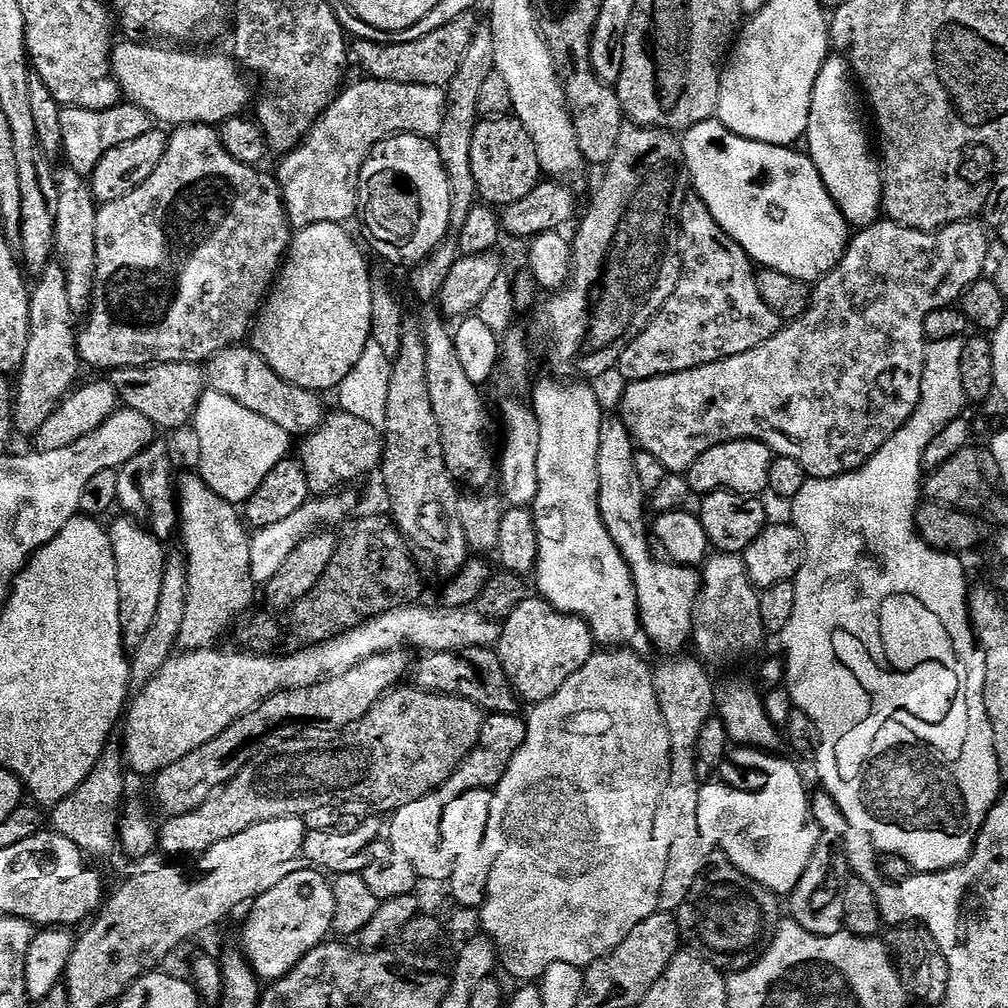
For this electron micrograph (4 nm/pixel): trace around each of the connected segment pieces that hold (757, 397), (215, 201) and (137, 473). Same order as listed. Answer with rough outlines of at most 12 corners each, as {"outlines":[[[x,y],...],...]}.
{"outlines":[[[884,218],[762,346],[634,380],[665,473],[757,440],[825,480],[920,401],[980,222]],[[185,124],[99,205],[92,368],[243,345],[294,235]],[[147,444],[117,471],[116,504],[161,542],[178,532],[172,452]]]}

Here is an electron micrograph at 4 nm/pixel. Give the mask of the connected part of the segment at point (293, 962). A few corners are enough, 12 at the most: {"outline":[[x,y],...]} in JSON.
{"outline":[[285,871],[247,909],[242,951],[281,980],[332,932],[329,877]]}

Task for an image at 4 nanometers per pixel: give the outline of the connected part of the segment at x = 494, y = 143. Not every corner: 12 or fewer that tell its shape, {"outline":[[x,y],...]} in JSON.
{"outline":[[511,115],[477,123],[477,197],[519,202],[542,180],[534,138]]}

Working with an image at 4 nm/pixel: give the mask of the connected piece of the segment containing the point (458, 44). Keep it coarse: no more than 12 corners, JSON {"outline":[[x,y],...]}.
{"outline":[[475,11],[422,38],[352,40],[365,77],[447,89]]}

